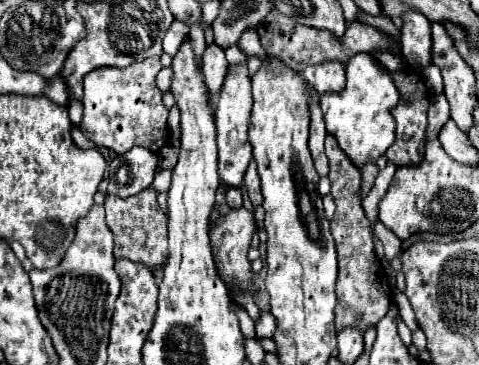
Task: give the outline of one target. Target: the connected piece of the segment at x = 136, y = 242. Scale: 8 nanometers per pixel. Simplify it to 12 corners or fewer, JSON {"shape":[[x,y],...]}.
{"shape":[[157,190],[107,196],[115,258],[163,270],[169,214]]}

